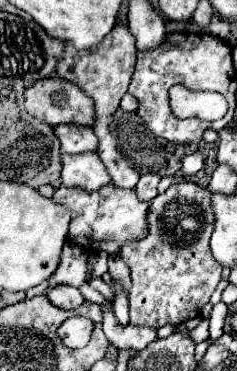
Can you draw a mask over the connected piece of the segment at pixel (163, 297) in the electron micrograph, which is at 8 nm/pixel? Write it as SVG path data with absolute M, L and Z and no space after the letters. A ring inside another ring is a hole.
M191 182L171 184L165 194L159 194L151 200L149 236L145 236L145 240L137 240L135 244L125 244L125 248L121 250L121 258L131 268L133 280L133 286L129 290L129 318L133 326L177 326L199 316L203 306L209 302L215 286L221 280L221 264L217 264L209 248L209 238L213 232L213 210L209 200L211 192Z

